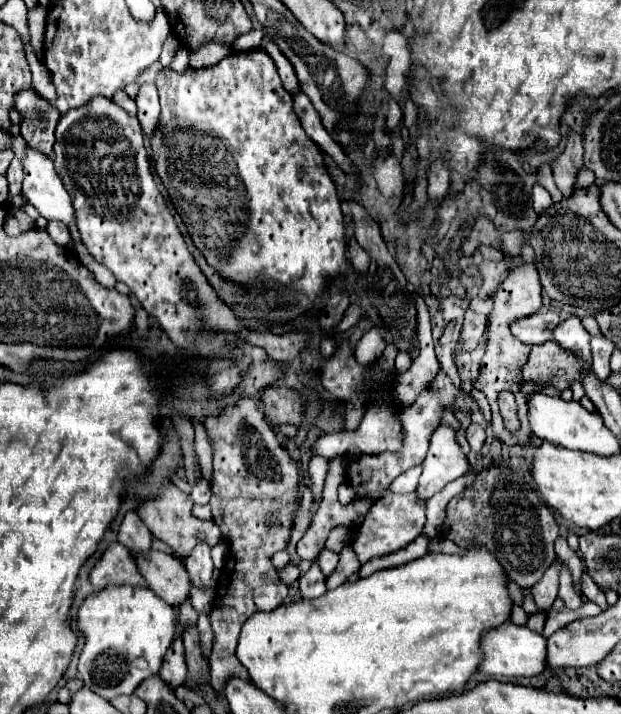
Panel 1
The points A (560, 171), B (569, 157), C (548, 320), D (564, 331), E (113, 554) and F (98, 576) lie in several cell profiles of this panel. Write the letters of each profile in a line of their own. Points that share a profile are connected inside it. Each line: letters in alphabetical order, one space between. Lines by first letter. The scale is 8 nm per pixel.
A B
C
D
E F

